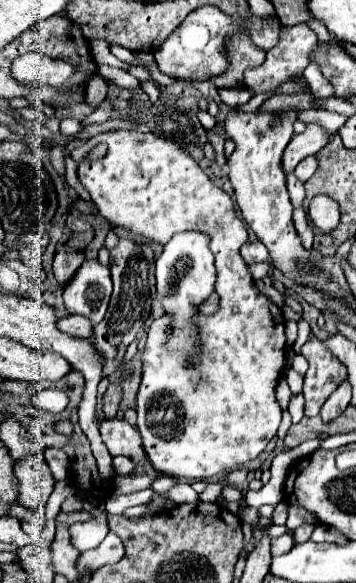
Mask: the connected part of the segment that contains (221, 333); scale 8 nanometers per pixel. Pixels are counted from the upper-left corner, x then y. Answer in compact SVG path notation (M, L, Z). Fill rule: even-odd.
M109 130L109 132L101 132L93 138L89 138L87 144L79 146L77 150L71 152L71 158L77 162L77 176L79 176L79 182L83 184L83 188L89 192L93 204L97 206L99 214L111 224L111 226L117 226L117 228L123 228L127 230L129 234L139 234L143 238L149 238L157 244L165 244L173 234L177 232L185 232L185 230L199 230L203 232L205 236L209 236L209 248L215 256L215 266L217 266L217 284L215 284L215 292L219 294L221 298L221 306L219 306L219 312L213 314L213 316L197 316L195 322L199 326L199 340L201 340L201 358L199 362L195 364L195 368L185 368L183 364L183 354L167 354L163 350L163 342L167 338L167 318L157 318L153 320L151 328L149 328L149 336L147 336L147 344L145 344L145 352L143 352L143 380L141 380L141 388L137 392L137 426L139 426L139 432L141 432L141 438L143 438L143 450L147 454L147 460L149 464L165 474L165 476L171 476L171 478L177 478L177 480L205 480L205 478L211 478L211 476L217 476L217 474L223 474L223 472L229 472L253 458L257 458L265 446L269 444L269 440L277 434L277 428L279 428L279 422L281 422L281 408L277 406L277 400L275 400L275 386L277 386L277 380L279 380L279 370L283 366L283 346L285 346L285 318L283 318L283 312L279 310L277 304L273 304L267 296L261 296L261 292L257 290L253 278L251 278L251 272L249 272L249 266L247 262L241 258L239 254L239 248L247 242L247 228L245 224L237 218L235 214L235 204L233 200L229 198L229 194L225 194L219 186L215 186L209 176L199 168L197 160L187 154L187 150L183 146L179 146L177 142L173 140L167 140L163 136L157 136L153 132L137 132L137 130ZM105 142L107 144L107 154L99 160L89 160L89 152L97 146Z

